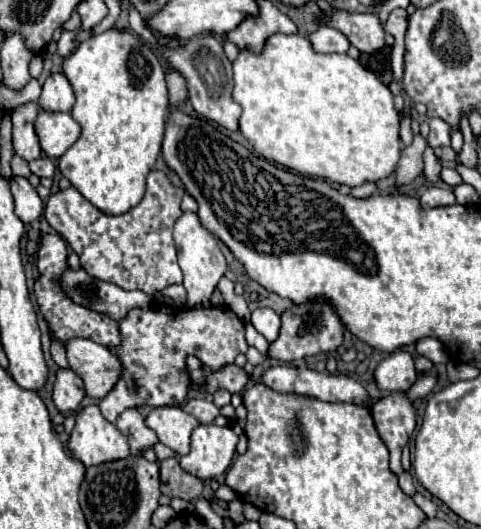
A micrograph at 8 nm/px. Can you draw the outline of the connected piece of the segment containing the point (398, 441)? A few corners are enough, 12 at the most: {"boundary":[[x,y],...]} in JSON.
{"boundary":[[407,392],[371,406],[389,470],[403,472],[401,450],[417,422]]}

